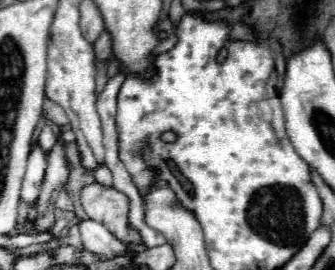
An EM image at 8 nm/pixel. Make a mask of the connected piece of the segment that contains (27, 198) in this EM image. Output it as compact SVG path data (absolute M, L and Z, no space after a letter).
M34 143L30 157L28 157L24 183L22 183L22 203L20 203L20 209L18 209L18 221L20 223L26 221L30 205L34 205L36 199L38 199L40 185L44 181L44 171L46 171L46 151L38 143Z

